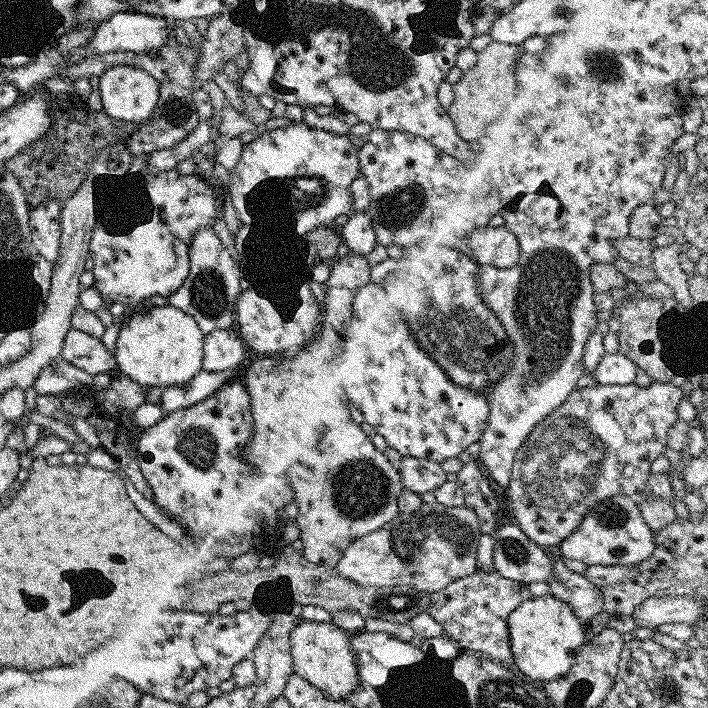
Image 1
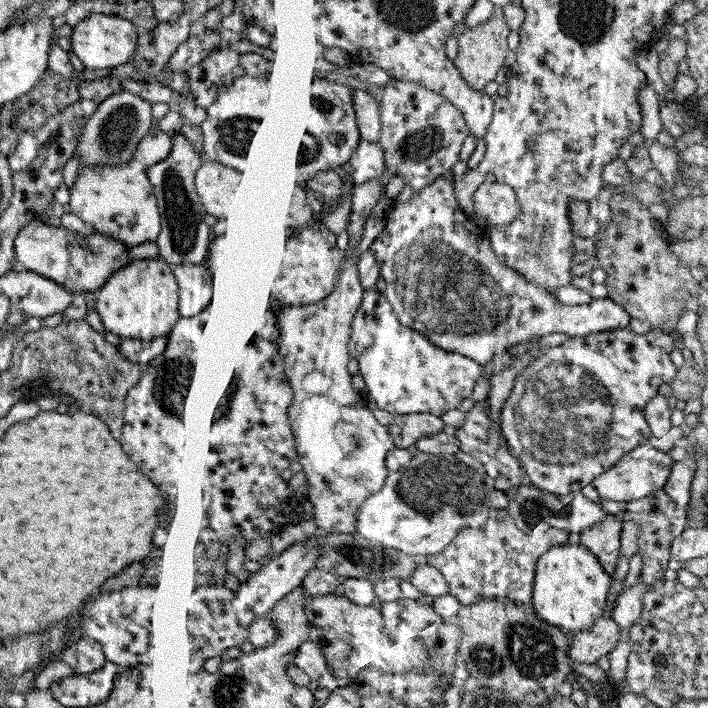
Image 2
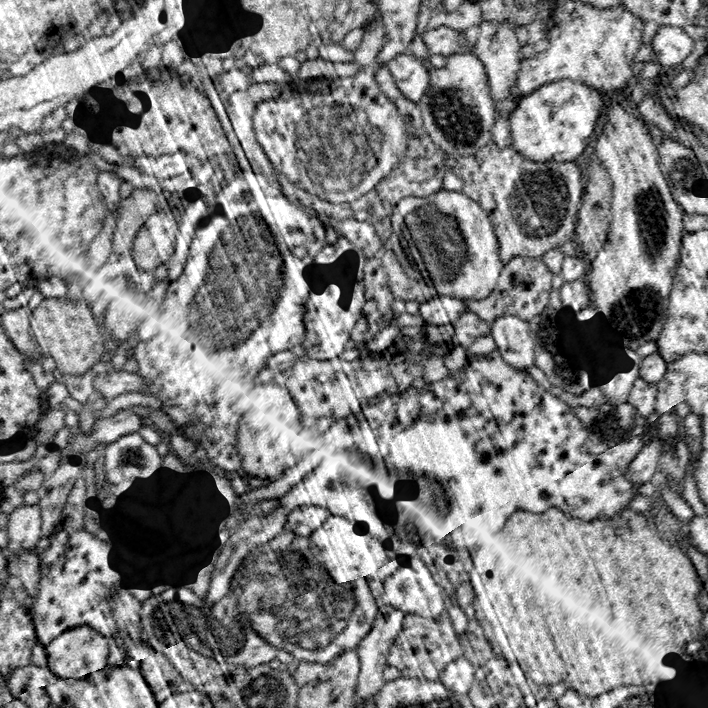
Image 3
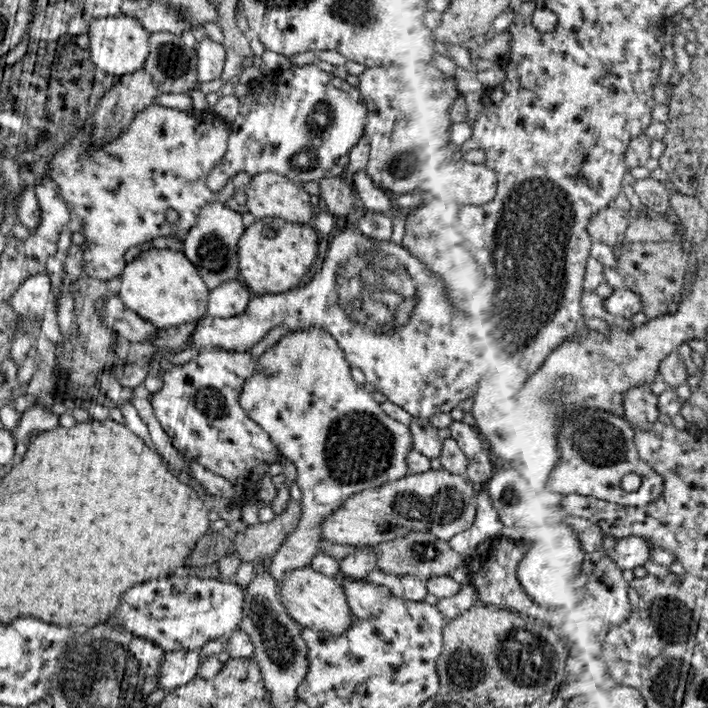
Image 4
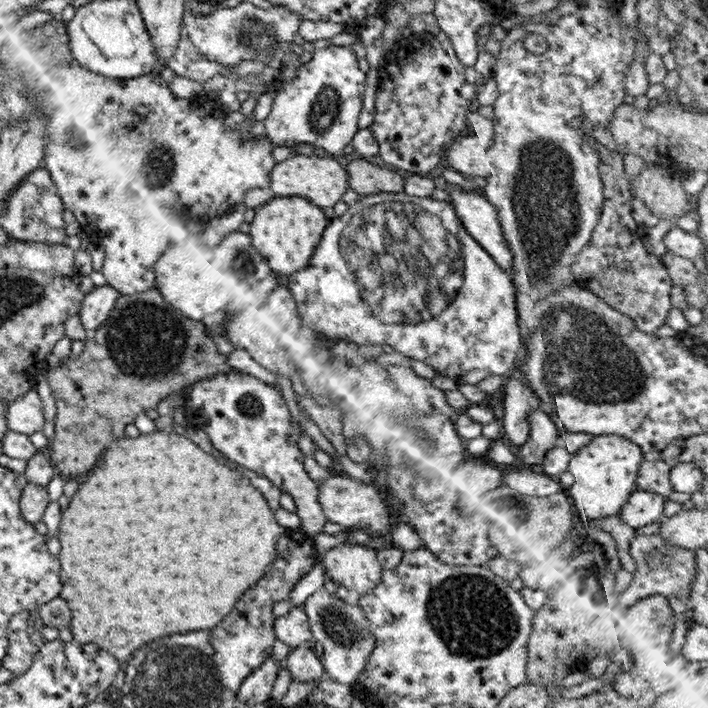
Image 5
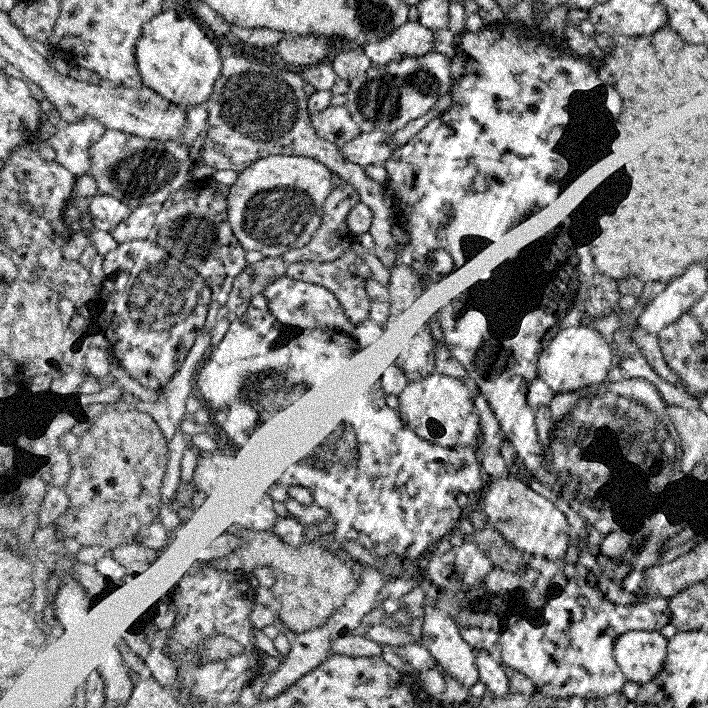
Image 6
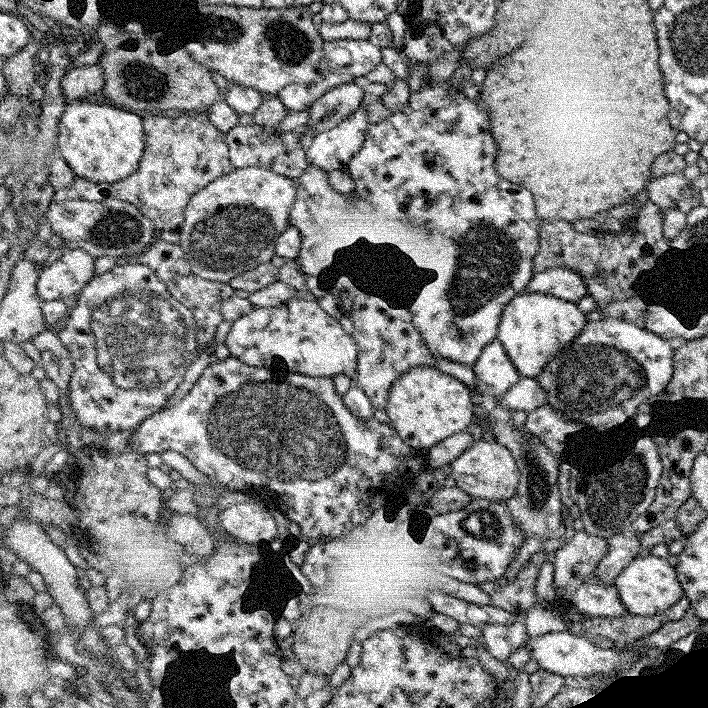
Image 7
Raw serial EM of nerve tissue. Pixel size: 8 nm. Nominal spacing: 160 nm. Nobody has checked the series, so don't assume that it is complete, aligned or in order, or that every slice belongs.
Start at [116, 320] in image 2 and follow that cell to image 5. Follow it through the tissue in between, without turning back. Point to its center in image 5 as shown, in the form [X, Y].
[196, 276]

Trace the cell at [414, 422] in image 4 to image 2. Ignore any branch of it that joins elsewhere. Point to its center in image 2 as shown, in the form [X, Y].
[404, 429]

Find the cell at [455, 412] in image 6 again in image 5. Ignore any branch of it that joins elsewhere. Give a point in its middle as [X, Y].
[286, 230]

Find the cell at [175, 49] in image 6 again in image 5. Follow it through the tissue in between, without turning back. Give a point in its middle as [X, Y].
[602, 476]

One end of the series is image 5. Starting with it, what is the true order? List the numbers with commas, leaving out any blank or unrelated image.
5, 4, 1, 2, 7, 3, 6

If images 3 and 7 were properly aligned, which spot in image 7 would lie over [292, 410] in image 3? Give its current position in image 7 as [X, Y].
[401, 372]

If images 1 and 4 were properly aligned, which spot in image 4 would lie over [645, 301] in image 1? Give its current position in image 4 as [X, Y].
[632, 234]

